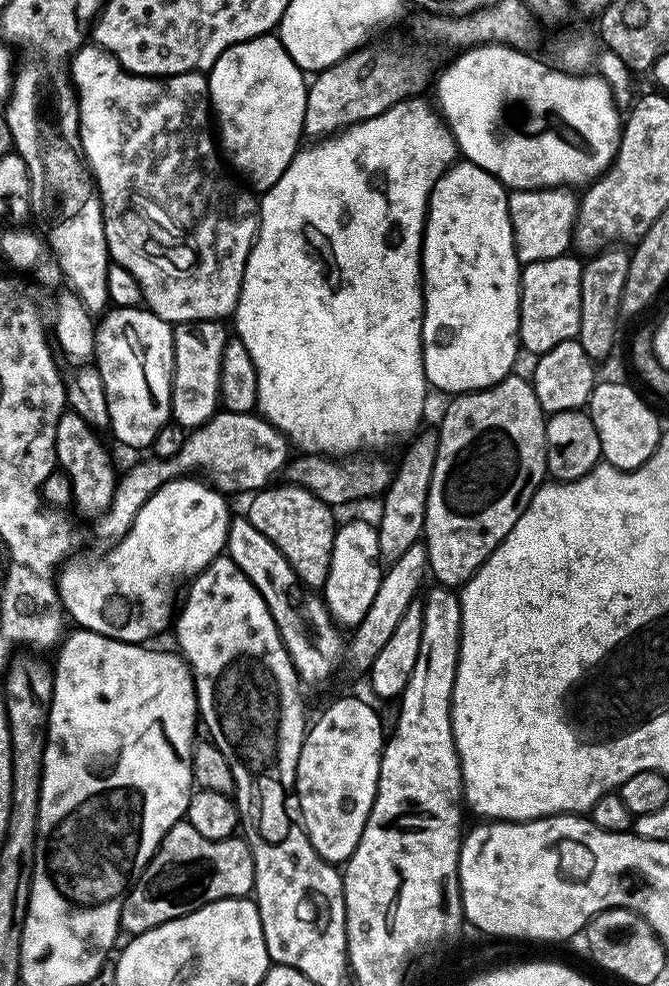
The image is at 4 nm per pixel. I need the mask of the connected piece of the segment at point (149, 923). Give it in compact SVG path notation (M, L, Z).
M181 822L162 838L158 850L125 895L120 927L128 934L154 930L154 926L182 918L207 904L247 897L255 887L256 867L247 839L239 835L227 840L202 838L194 826Z

